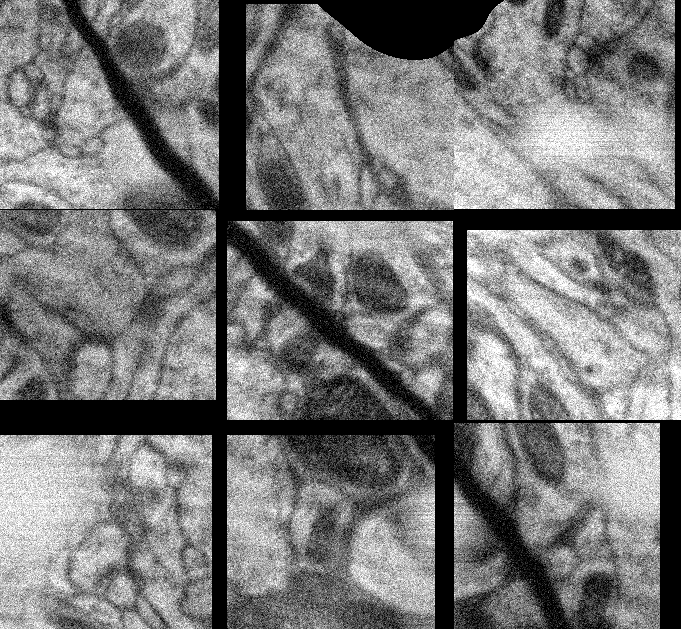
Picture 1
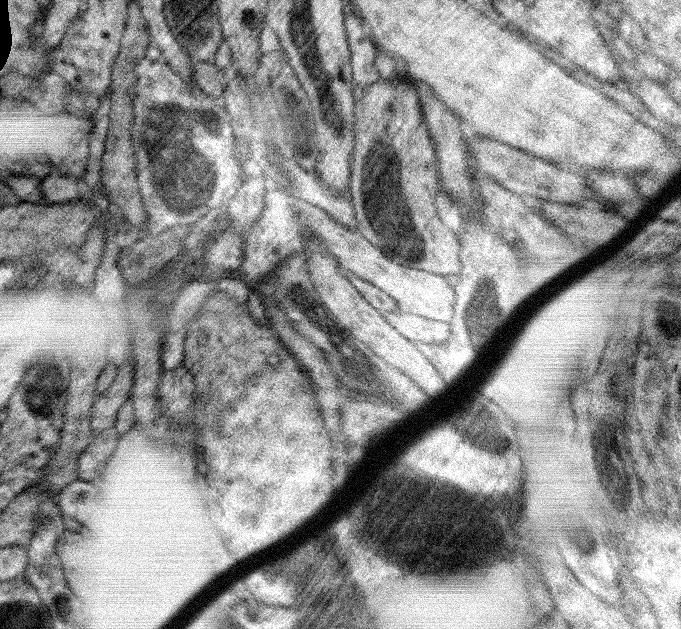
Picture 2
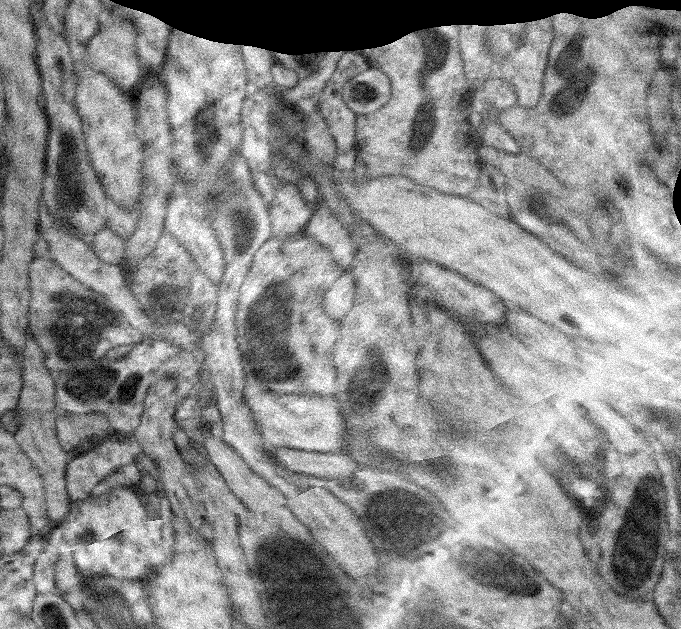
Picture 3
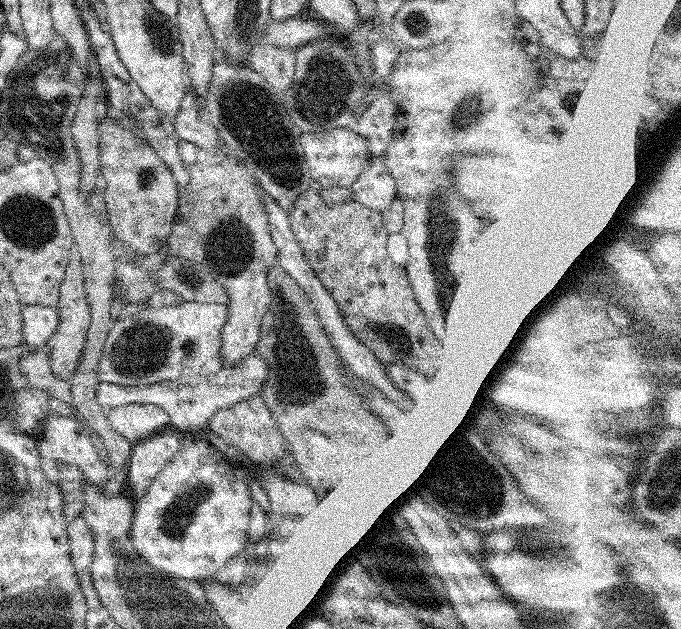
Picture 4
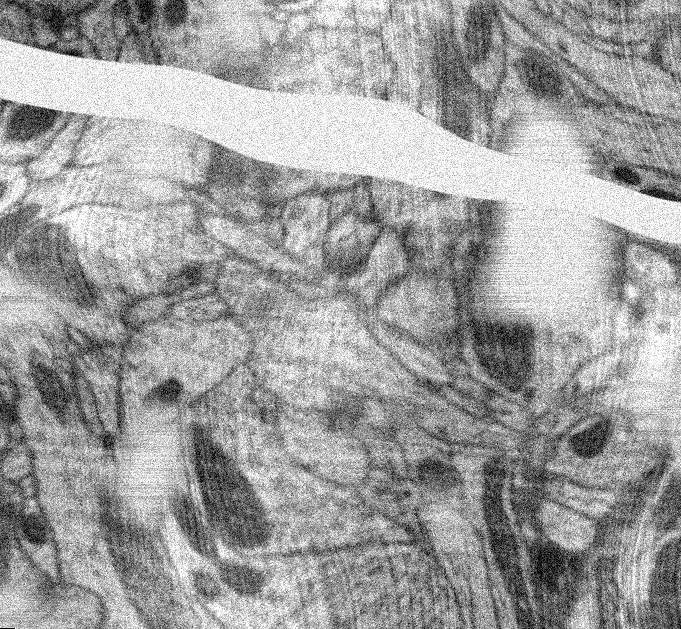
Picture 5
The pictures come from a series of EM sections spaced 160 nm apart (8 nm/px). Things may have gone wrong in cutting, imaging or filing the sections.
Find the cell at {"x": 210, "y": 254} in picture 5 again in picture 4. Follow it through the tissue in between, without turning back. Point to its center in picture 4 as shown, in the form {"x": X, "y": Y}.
{"x": 149, "y": 347}

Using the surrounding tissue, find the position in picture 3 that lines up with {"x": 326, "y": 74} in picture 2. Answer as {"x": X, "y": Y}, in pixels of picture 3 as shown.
{"x": 233, "y": 243}

